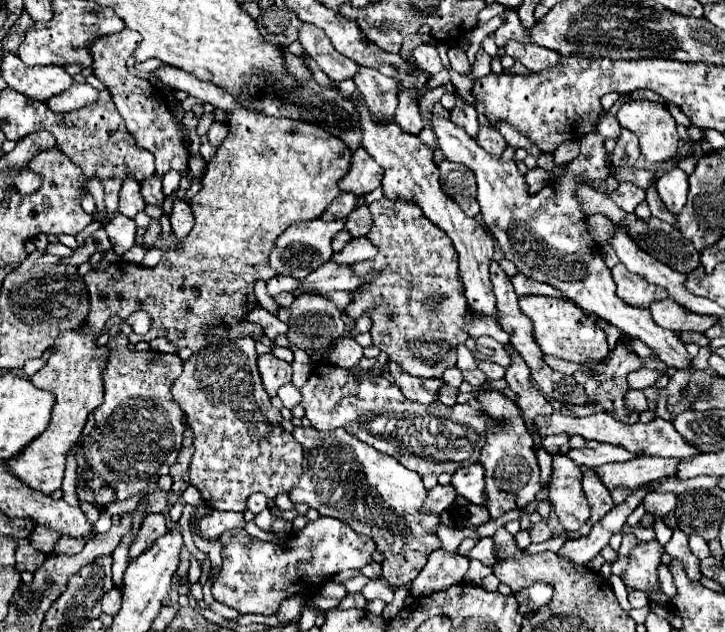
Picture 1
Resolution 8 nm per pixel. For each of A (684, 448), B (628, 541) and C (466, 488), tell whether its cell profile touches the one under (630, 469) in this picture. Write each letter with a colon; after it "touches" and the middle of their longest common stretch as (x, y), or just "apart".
A: touches (659, 456)
B: apart
C: apart

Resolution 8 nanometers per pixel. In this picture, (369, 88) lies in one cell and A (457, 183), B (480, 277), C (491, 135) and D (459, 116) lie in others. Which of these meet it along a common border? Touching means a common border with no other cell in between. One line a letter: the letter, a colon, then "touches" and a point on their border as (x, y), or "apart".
A: apart
B: touches (371, 111)
C: apart
D: apart

